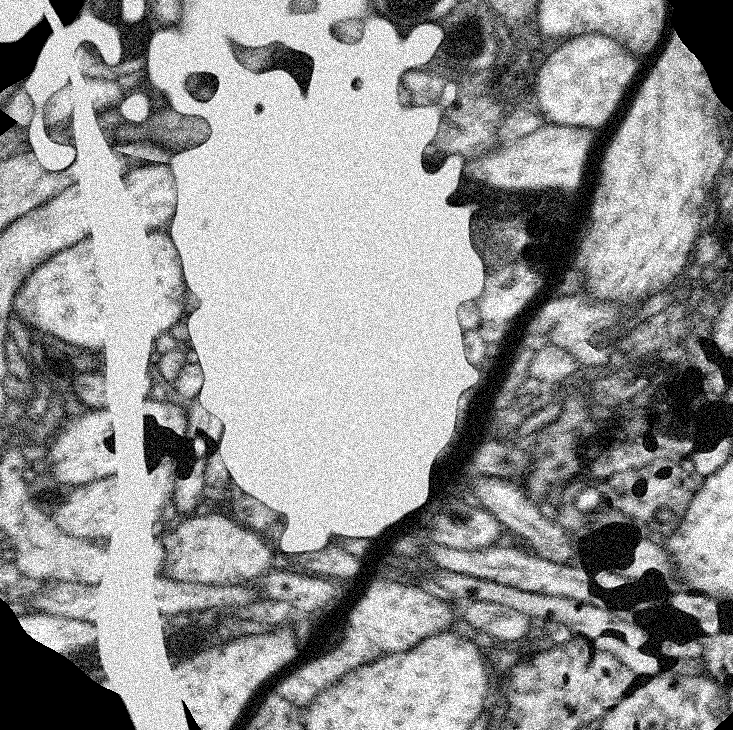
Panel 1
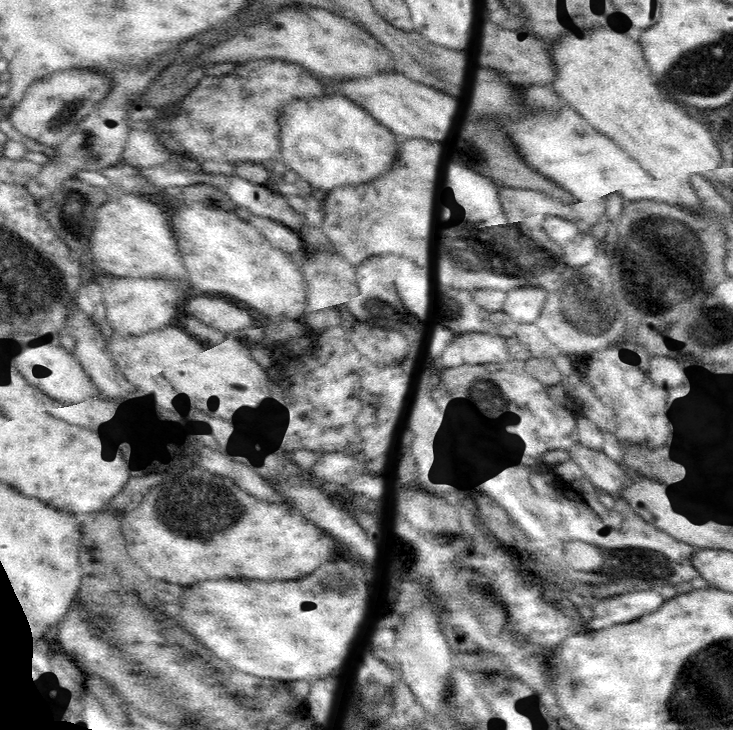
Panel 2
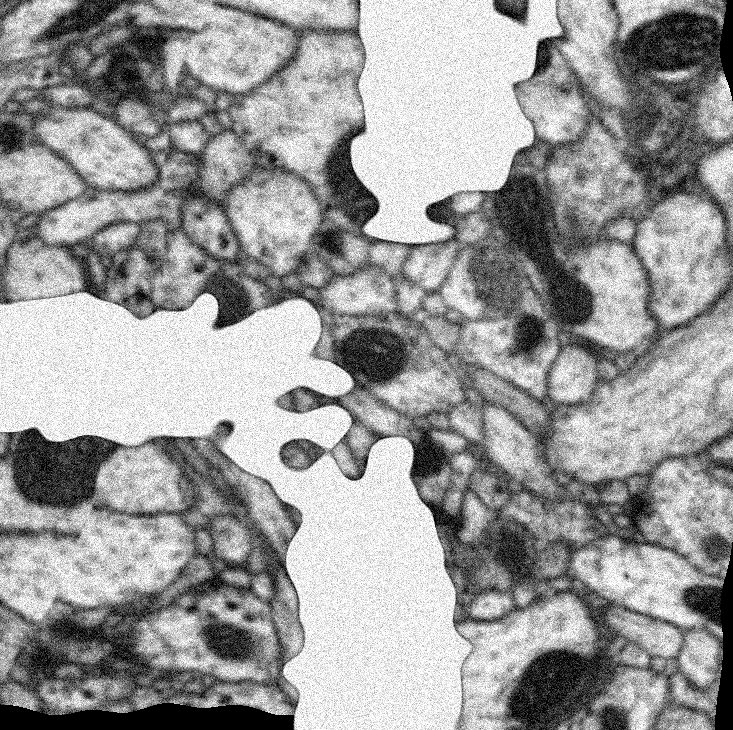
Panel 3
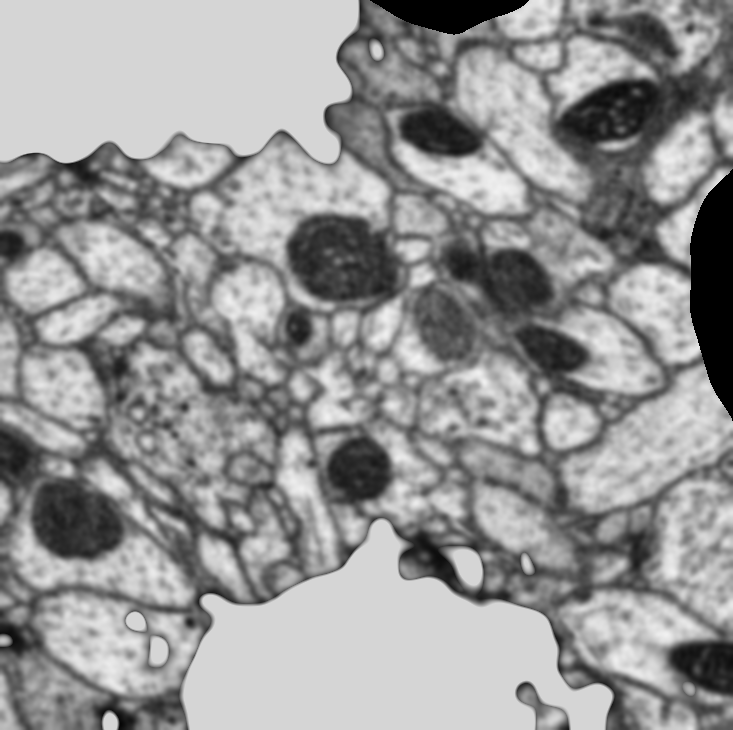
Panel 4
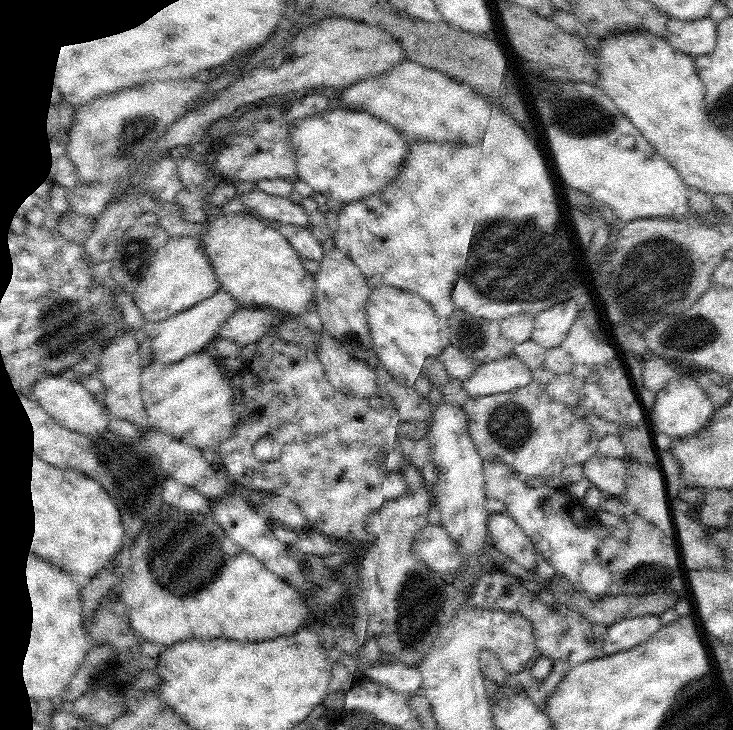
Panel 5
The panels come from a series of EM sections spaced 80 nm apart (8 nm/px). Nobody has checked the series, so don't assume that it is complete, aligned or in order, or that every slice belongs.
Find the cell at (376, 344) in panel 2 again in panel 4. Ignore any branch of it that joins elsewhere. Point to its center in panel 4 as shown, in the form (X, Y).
(216, 370)

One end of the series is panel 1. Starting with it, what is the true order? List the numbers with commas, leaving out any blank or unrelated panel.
1, 3, 4, 5, 2

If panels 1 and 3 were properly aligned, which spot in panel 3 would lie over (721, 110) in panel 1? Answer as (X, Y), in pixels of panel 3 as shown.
(729, 425)

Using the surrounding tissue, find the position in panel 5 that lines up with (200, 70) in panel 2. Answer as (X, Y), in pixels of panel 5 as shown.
(237, 104)

